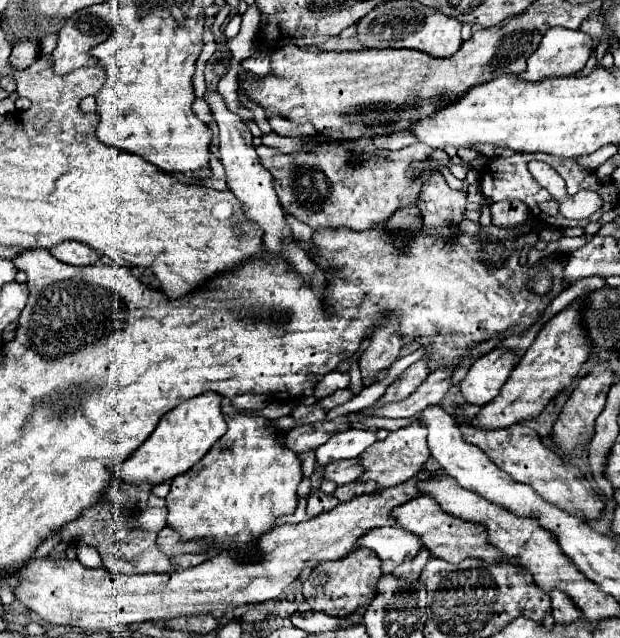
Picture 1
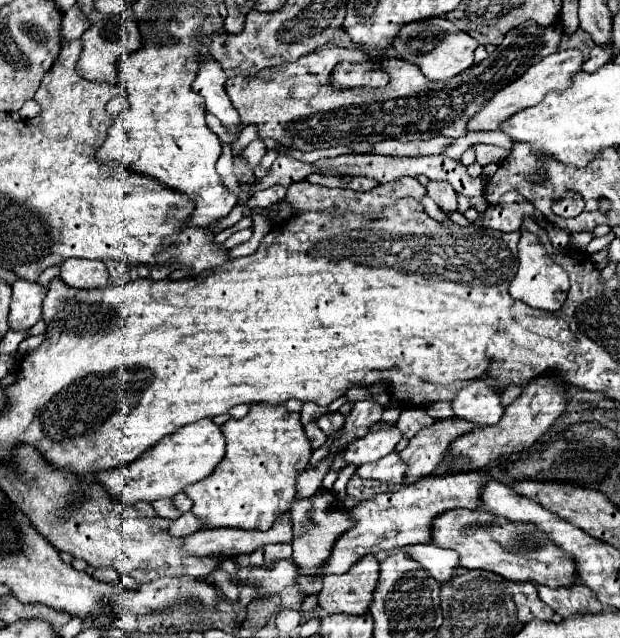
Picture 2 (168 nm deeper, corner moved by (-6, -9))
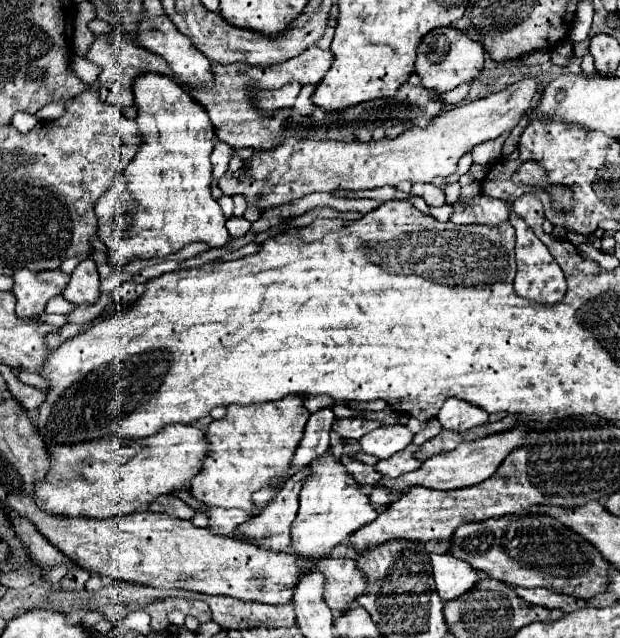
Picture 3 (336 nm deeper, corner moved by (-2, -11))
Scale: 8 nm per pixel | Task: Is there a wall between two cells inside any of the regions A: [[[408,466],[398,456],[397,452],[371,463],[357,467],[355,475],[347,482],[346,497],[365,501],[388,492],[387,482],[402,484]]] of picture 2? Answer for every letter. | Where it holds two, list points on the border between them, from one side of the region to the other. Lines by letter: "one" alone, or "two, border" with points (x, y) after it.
A: two, border (354, 475), (360, 476), (363, 479), (375, 479), (386, 482)

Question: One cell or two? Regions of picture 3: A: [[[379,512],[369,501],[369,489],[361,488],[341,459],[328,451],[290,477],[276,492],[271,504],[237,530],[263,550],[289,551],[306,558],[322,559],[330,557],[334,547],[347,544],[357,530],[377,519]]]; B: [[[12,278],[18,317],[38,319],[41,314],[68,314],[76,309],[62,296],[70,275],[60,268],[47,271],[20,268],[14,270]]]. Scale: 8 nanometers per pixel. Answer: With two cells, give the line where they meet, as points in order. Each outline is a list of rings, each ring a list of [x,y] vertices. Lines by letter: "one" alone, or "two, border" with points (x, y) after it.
A: two, border (308, 466), (306, 477), (299, 491), (296, 515), (290, 525), (289, 550)
B: two, border (61, 295), (57, 294), (44, 306), (44, 313)

